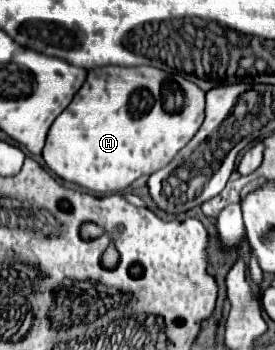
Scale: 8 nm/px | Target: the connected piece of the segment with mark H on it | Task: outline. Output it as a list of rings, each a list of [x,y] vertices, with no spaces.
[[[102,66],[102,70],[88,70],[70,106],[50,126],[42,158],[66,182],[90,192],[122,192],[140,176],[150,176],[164,168],[194,138],[204,122],[204,106],[204,92],[194,82],[154,66]]]

